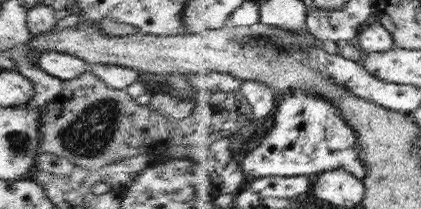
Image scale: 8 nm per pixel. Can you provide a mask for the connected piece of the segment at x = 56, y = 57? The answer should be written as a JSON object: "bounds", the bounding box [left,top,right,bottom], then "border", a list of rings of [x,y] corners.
{"bounds":[35,51,89,81],"border":[[[50,51],[35,56],[35,59],[38,67],[62,81],[72,80],[89,69],[86,61],[73,54]]]}

